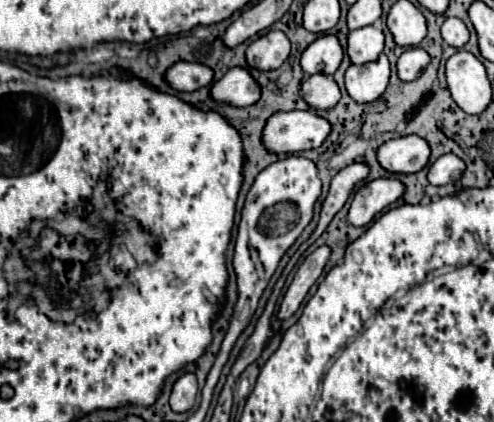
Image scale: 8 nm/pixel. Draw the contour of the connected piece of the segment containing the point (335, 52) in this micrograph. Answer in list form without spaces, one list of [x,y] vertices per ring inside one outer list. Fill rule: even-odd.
[[[322,35],[304,49],[300,57],[300,65],[302,65],[302,71],[308,75],[314,75],[314,73],[332,75],[338,69],[342,55],[344,51],[338,39],[334,35]]]

